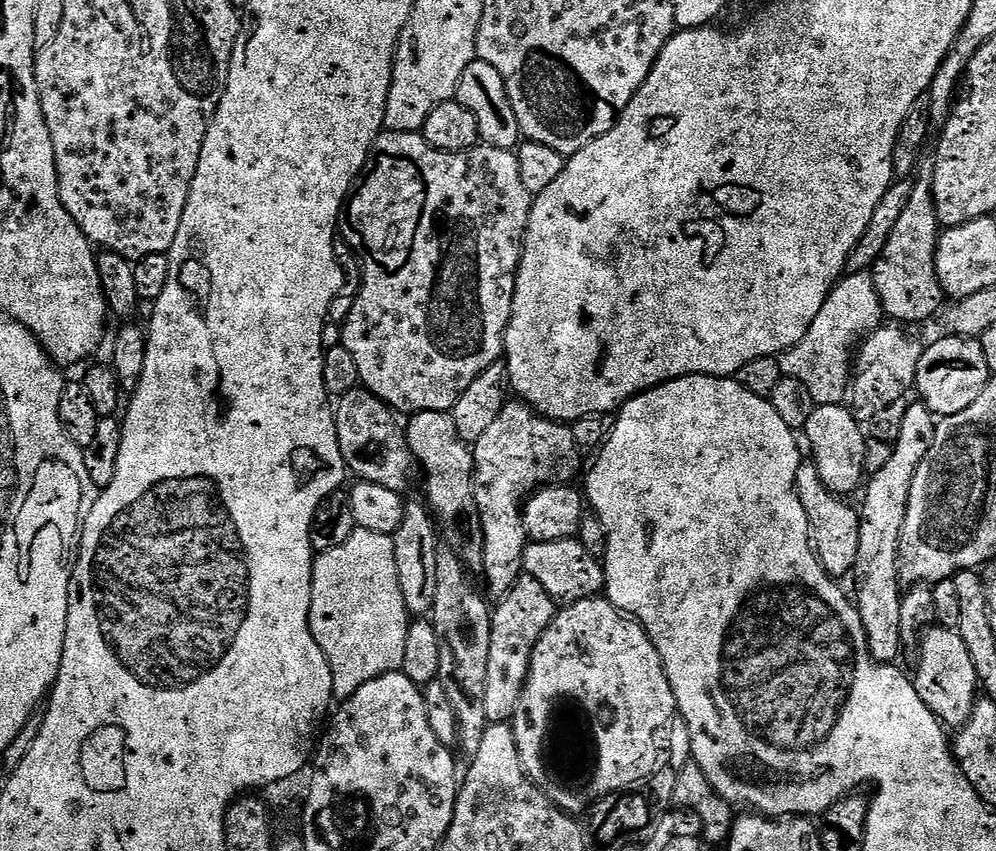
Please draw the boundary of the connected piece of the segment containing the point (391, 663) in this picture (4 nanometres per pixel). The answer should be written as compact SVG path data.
M357 528L354 534L350 534L350 538L346 538L346 542L342 542L342 546L334 546L334 550L321 552L313 559L312 601L310 602L310 618L308 621L310 622L310 630L314 634L314 642L318 642L322 654L326 654L326 658L332 664L332 677L334 678L333 697L347 698L362 686L366 686L366 682L370 682L382 674L400 671L402 657L406 654L406 630L410 623L410 617L406 602L402 598L402 586L398 586L398 566L394 562L394 542L391 536L374 534L365 528Z

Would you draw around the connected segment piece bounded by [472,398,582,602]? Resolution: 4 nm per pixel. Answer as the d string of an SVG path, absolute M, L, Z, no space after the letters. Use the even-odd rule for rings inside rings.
M519 398L509 399L502 414L482 433L472 448L472 501L482 522L484 567L487 595L493 601L503 600L520 581L524 572L524 551L530 543L524 525L524 504L537 488L573 483L580 468L580 443L567 423L538 415Z

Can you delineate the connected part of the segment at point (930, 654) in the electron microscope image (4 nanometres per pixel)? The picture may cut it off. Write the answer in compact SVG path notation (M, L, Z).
M933 626L920 637L919 656L914 675L918 698L926 702L941 724L952 730L959 729L960 725L968 723L980 688L980 679L966 650L966 642L962 642L959 632L954 628Z

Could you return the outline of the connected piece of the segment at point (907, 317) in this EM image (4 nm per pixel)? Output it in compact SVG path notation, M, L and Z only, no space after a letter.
M921 159L915 173L910 202L902 210L886 250L870 269L870 275L878 290L885 315L895 321L922 322L932 317L944 303L944 295L936 273L936 241L938 239L938 221L936 207L932 197L932 179L934 178L935 159Z

